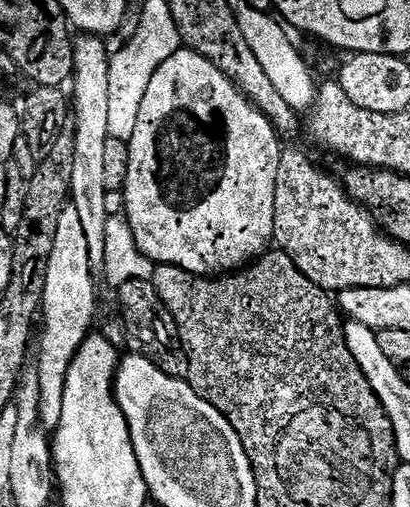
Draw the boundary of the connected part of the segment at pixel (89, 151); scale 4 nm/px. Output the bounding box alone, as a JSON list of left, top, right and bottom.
[70,35,110,268]

